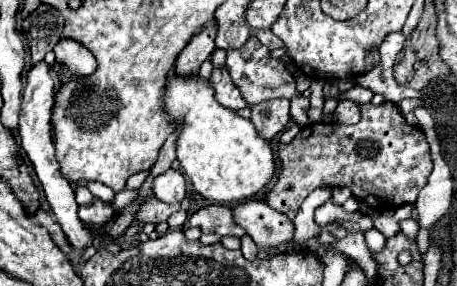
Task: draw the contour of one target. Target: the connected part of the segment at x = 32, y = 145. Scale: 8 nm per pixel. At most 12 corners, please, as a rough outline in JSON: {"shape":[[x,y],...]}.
{"shape":[[27,73],[19,135],[69,245],[93,245],[51,137],[53,75]]}

